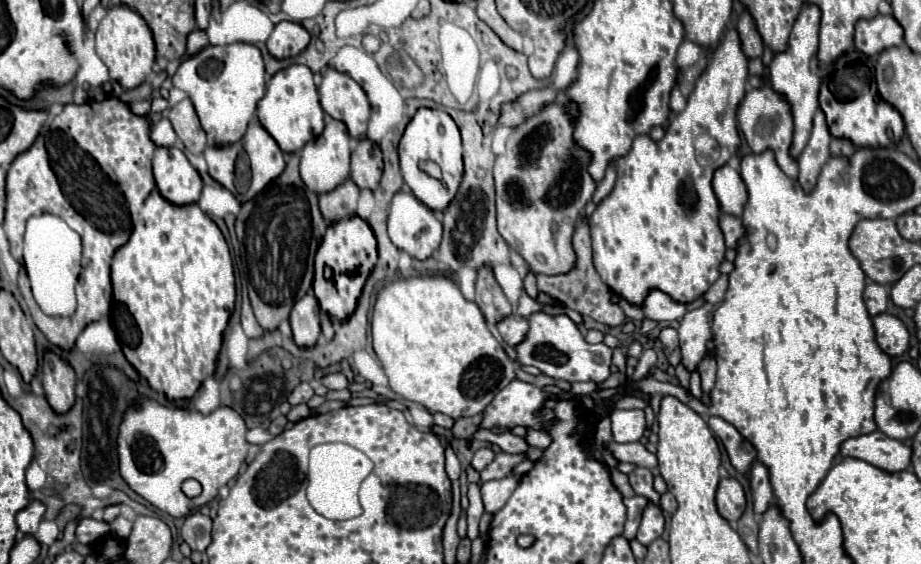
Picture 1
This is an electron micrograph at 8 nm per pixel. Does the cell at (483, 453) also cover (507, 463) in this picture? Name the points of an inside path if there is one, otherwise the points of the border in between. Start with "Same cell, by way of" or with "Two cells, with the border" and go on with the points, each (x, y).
Two cells, with the border (480, 473), (498, 455)

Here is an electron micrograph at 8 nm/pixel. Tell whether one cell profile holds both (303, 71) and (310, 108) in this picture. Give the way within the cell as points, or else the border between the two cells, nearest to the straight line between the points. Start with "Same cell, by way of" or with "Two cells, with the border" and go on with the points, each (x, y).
Same cell, by way of (297, 96)

